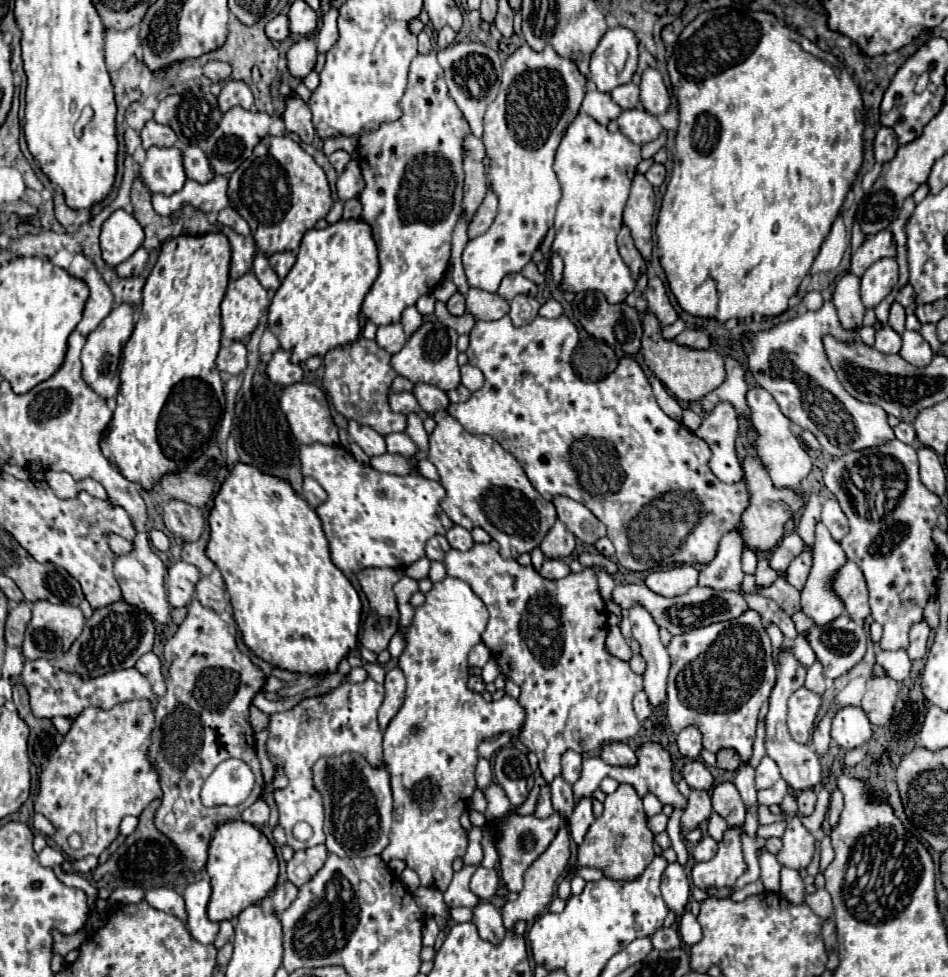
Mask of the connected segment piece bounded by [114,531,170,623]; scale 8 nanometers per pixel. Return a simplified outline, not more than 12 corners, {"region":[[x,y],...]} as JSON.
{"region":[[146,531],[114,573],[128,605],[166,623],[164,565]]}

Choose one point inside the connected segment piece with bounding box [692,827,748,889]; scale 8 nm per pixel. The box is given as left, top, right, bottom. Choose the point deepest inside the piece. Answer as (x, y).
(728, 864)

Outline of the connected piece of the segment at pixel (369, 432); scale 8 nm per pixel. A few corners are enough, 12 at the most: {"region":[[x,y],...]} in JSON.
{"region":[[348,421],[348,433],[368,457],[386,453],[384,437]]}

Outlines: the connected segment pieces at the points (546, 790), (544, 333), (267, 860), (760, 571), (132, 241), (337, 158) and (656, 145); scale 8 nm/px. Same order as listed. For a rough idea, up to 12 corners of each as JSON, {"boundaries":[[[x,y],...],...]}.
{"boundaries":[[[544,785],[538,795],[534,815],[546,819],[554,813],[550,787]],[[476,321],[450,415],[588,507],[630,571],[708,563],[748,505],[638,361]],[[218,823],[206,871],[208,919],[234,919],[278,879],[268,837]],[[766,557],[758,559],[756,583],[770,585],[776,571]],[[126,211],[102,225],[106,265],[116,267],[144,243],[144,229]],[[342,149],[328,157],[338,173],[348,163],[350,155]],[[666,133],[642,147],[642,157],[650,159],[666,143]]]}

